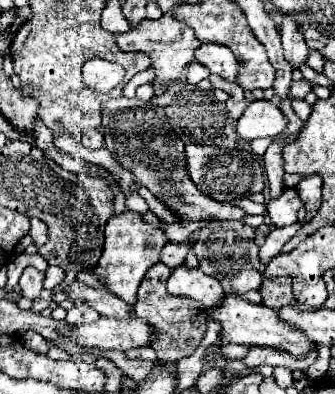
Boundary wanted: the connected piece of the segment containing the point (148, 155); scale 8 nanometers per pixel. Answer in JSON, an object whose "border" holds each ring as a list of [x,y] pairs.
{"border":[[[109,98],[105,106],[101,106],[103,116],[103,136],[105,148],[111,156],[129,172],[135,174],[137,182],[149,188],[167,208],[171,208],[179,218],[181,224],[199,222],[199,220],[243,220],[245,212],[239,206],[221,204],[213,198],[205,198],[195,184],[191,182],[187,168],[185,168],[185,144],[173,132],[163,108],[143,102],[139,98]]]}

